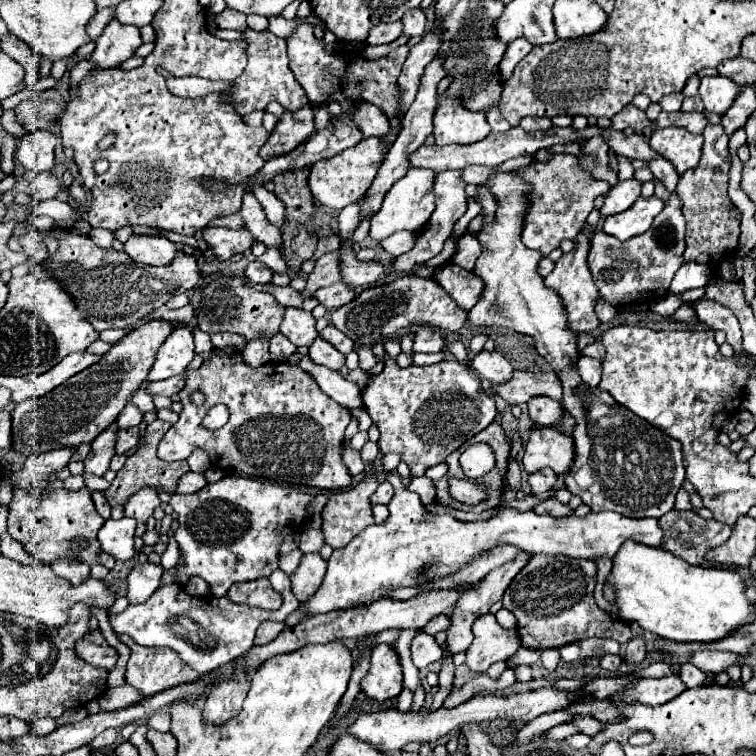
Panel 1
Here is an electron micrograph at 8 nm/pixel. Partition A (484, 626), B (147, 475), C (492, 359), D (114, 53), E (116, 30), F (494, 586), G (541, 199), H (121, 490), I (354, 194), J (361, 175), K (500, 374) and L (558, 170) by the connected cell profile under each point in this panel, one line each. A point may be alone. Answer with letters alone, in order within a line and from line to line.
A
B H
C K
D E
F
G L
I J

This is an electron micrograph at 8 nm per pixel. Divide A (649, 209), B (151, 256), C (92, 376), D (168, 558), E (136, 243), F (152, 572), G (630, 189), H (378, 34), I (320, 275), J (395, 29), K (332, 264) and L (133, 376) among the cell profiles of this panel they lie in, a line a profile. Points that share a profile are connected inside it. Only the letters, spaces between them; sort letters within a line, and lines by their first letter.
A
B E
C L
D
F
G
H J
I K

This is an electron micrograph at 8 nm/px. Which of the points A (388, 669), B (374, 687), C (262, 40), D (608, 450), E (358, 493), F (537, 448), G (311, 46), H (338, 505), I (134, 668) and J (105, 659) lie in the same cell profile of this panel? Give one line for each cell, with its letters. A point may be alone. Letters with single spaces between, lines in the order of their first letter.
A B
C
D
E H
F
G
I
J

